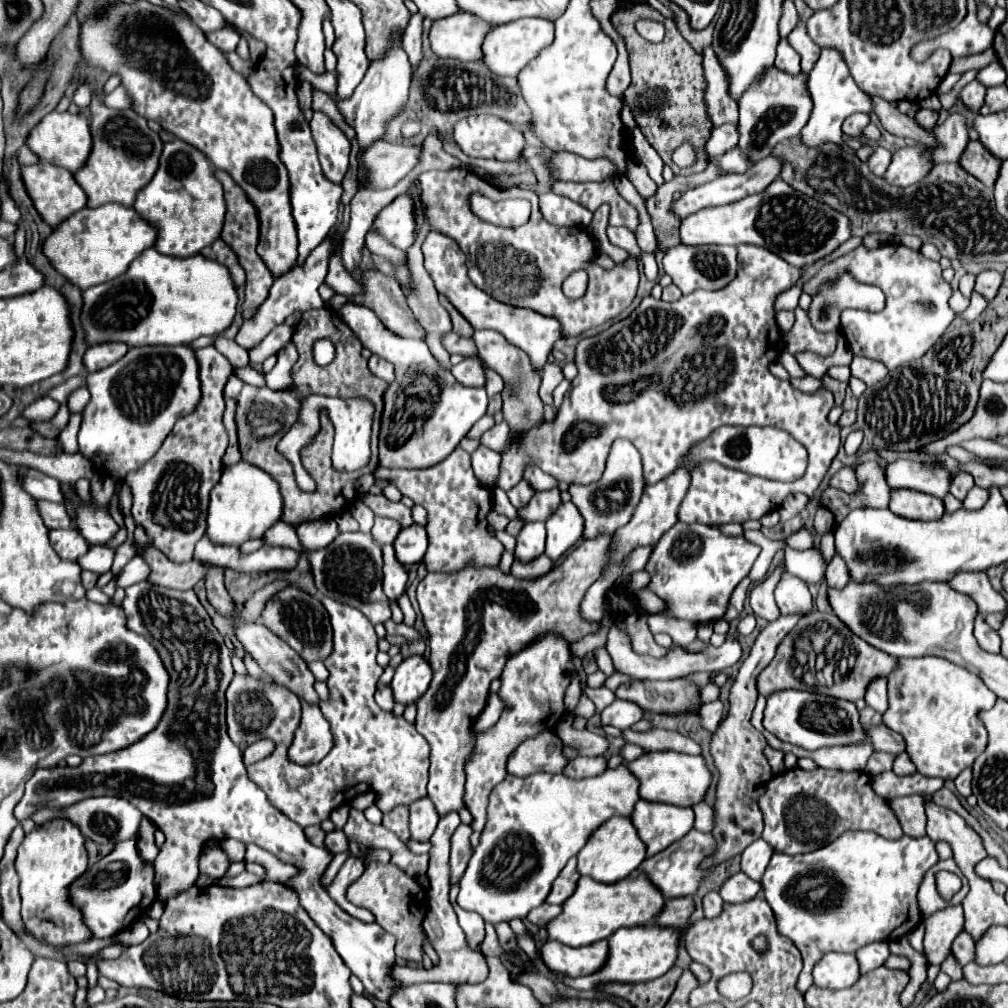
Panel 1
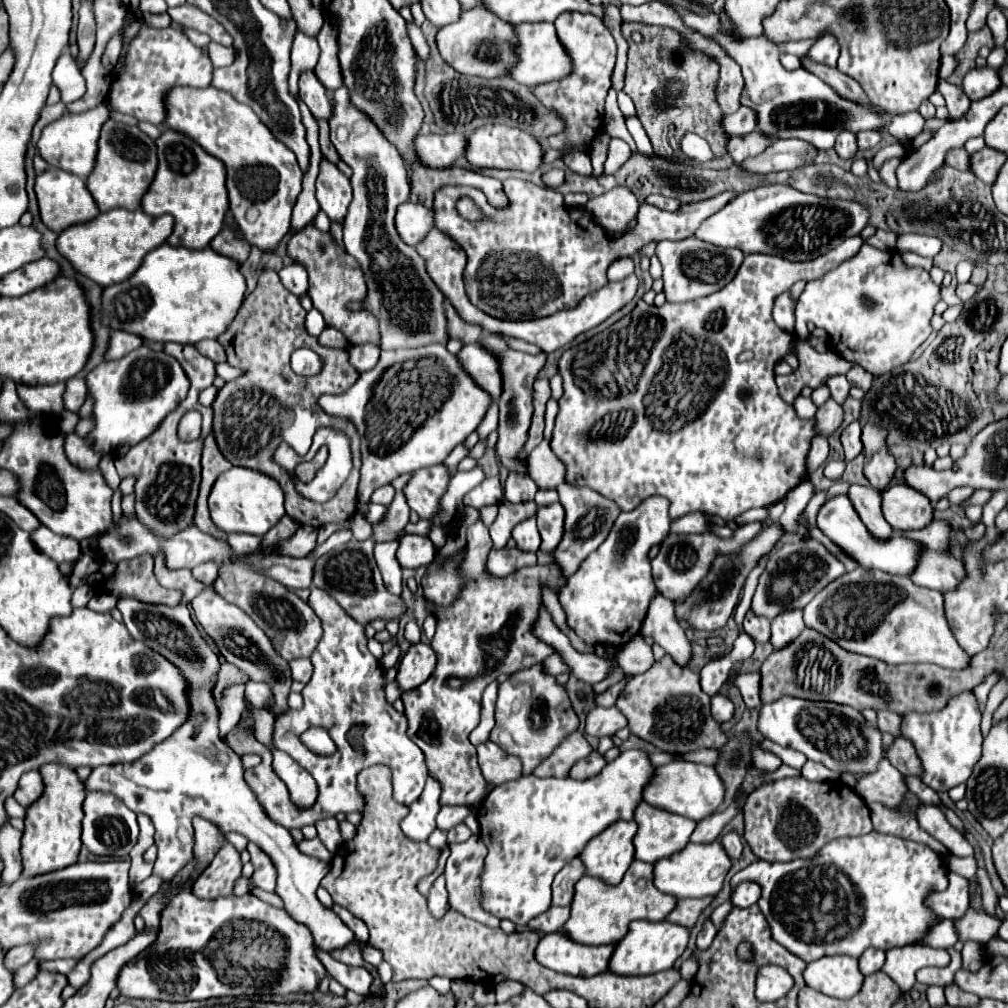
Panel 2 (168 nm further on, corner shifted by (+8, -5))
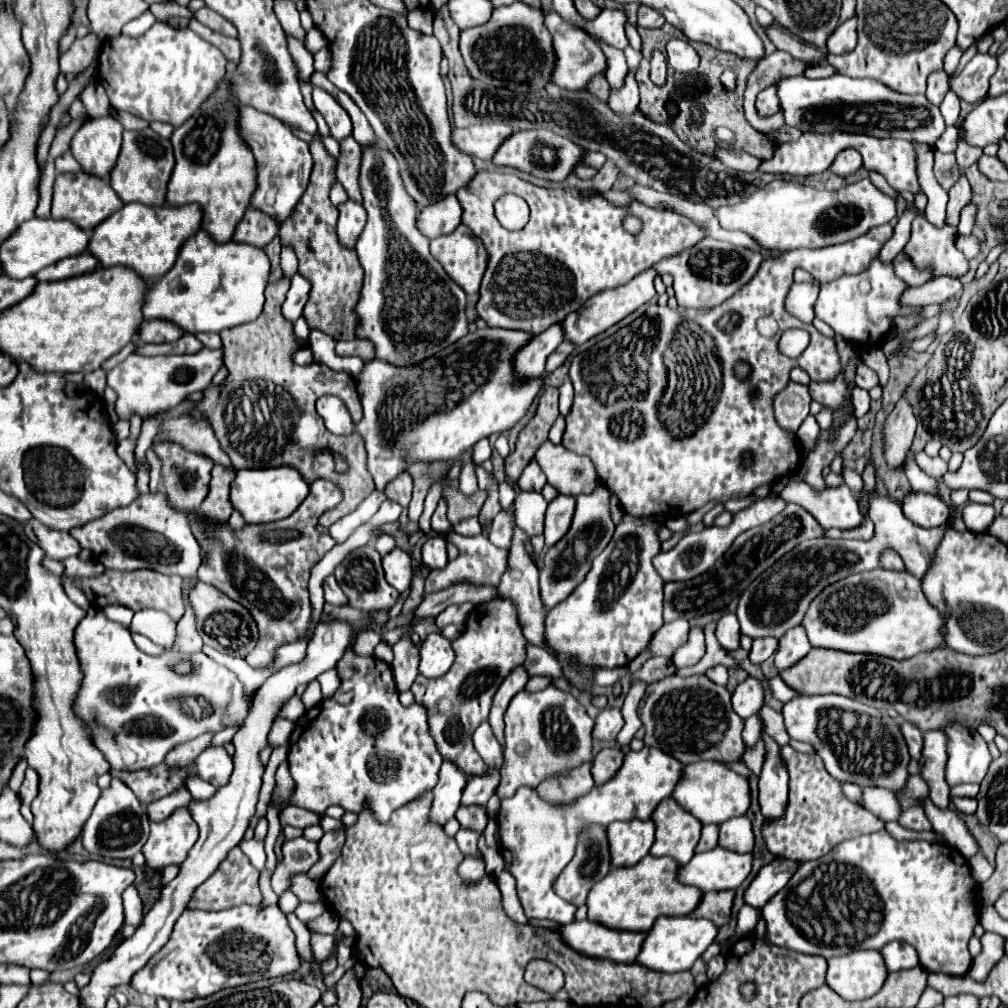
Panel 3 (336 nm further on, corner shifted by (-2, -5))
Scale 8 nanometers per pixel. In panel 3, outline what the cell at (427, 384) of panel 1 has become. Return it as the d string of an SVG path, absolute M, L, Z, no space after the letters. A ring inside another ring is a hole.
M478 329L420 365L396 369L388 361L370 361L358 377L364 417L354 421L344 401L320 397L316 409L334 435L358 433L368 451L368 471L378 491L408 471L412 461L460 459L484 437L514 427L528 411L544 377L520 383L512 375L512 355L532 335L506 329ZM408 449L408 453L404 453Z

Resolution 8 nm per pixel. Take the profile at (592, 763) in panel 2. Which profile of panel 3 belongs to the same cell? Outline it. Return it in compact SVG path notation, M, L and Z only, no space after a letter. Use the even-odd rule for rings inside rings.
M602 749L592 763L592 777L596 785L606 783L608 779L614 777L614 773L620 769L624 761L624 755L620 749Z

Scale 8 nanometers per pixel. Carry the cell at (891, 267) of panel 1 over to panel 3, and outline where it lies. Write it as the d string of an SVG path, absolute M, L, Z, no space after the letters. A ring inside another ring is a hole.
M876 257L870 267L858 275L844 275L830 283L822 283L814 313L818 319L828 323L836 335L842 335L856 345L880 345L890 333L890 327L896 317L916 317L924 309L900 305L900 295L906 289L908 285L900 281L900 277L896 277L892 263L882 263L880 257Z

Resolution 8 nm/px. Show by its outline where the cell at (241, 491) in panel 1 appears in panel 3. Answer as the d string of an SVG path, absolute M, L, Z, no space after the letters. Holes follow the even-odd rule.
M290 467L240 469L236 473L236 479L232 481L230 501L232 501L232 507L242 513L248 525L260 525L260 523L272 523L292 515L296 507L306 499L308 489L310 487L300 477L300 473L296 473L296 469L290 469Z

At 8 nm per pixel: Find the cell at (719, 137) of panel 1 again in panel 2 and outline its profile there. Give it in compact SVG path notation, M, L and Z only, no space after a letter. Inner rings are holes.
M742 105L736 113L726 115L724 121L722 121L722 127L724 127L728 139L734 137L734 135L746 135L746 133L752 133L752 131L756 129L756 125L758 125L758 117L756 117L754 109L744 107L744 105Z

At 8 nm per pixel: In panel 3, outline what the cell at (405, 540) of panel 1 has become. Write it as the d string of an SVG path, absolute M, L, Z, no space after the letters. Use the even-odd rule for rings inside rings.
M430 537L422 545L422 563L428 569L442 569L448 563L446 541L442 537Z

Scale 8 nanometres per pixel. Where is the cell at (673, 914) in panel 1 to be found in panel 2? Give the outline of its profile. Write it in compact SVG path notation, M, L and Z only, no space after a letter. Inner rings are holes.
M702 897L702 899L682 899L678 901L676 909L666 917L668 921L680 923L688 929L692 929L700 917L700 913L714 901L714 897Z

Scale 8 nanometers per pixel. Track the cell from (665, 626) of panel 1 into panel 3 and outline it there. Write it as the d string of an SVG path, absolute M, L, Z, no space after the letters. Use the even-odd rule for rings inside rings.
M676 675L650 683L638 705L638 717L646 729L644 743L662 749L684 765L704 759L740 761L744 753L744 721L732 711L728 689L714 685L706 675Z

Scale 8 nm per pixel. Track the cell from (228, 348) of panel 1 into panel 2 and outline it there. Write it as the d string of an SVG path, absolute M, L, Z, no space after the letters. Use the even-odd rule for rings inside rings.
M206 339L206 341L198 341L198 345L194 345L202 355L206 355L208 359L212 359L214 363L226 361L226 355L222 353L222 345L218 345L216 339Z

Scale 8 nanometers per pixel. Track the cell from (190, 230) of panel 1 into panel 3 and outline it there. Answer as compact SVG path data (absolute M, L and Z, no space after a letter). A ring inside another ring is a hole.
M222 79L218 89L200 105L200 109L180 127L174 129L170 141L174 147L176 165L168 183L166 203L182 207L196 203L202 209L202 225L216 243L232 239L232 233L244 211L250 205L250 197L256 189L256 169L250 149L238 135L238 99L228 91L228 81ZM208 143L208 159L206 159Z

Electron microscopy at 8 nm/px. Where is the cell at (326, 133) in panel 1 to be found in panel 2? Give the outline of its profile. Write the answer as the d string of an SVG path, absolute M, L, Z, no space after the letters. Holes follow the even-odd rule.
M326 159L320 163L320 175L316 181L316 199L320 209L330 217L332 223L342 223L352 201L352 187L344 173Z

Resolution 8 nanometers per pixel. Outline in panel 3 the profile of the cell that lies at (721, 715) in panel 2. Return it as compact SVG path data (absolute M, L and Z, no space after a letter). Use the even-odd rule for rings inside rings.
M748 677L742 681L736 691L732 693L732 709L742 717L748 719L764 705L764 683L756 677Z

